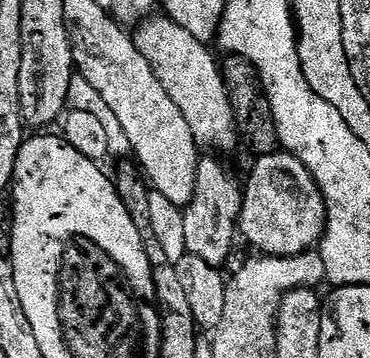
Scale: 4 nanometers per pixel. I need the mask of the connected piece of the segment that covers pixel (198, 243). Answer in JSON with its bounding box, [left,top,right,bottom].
[183,156,243,267]

